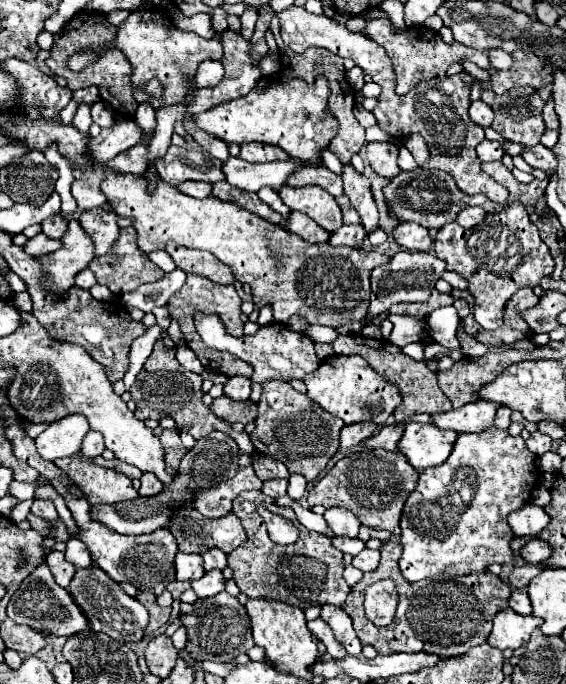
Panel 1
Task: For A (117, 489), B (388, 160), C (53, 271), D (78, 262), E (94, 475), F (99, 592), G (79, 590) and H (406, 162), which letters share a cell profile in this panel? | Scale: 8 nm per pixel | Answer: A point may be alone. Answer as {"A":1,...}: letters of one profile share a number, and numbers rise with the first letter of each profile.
{"A":1,"B":2,"C":3,"D":3,"E":1,"F":4,"G":4,"H":5}

